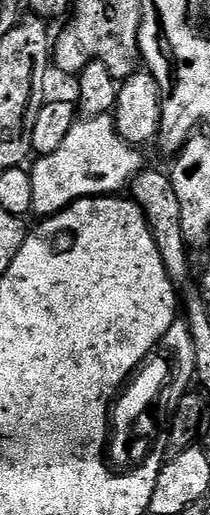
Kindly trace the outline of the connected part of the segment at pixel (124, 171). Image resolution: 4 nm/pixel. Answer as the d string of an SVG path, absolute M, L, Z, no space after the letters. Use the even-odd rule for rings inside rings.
M102 114L93 118L84 116L70 128L62 148L58 152L37 157L31 163L30 173L34 186L32 214L51 216L59 214L79 198L112 196L129 185L130 179L139 174L141 151L131 146L116 130L112 114Z

